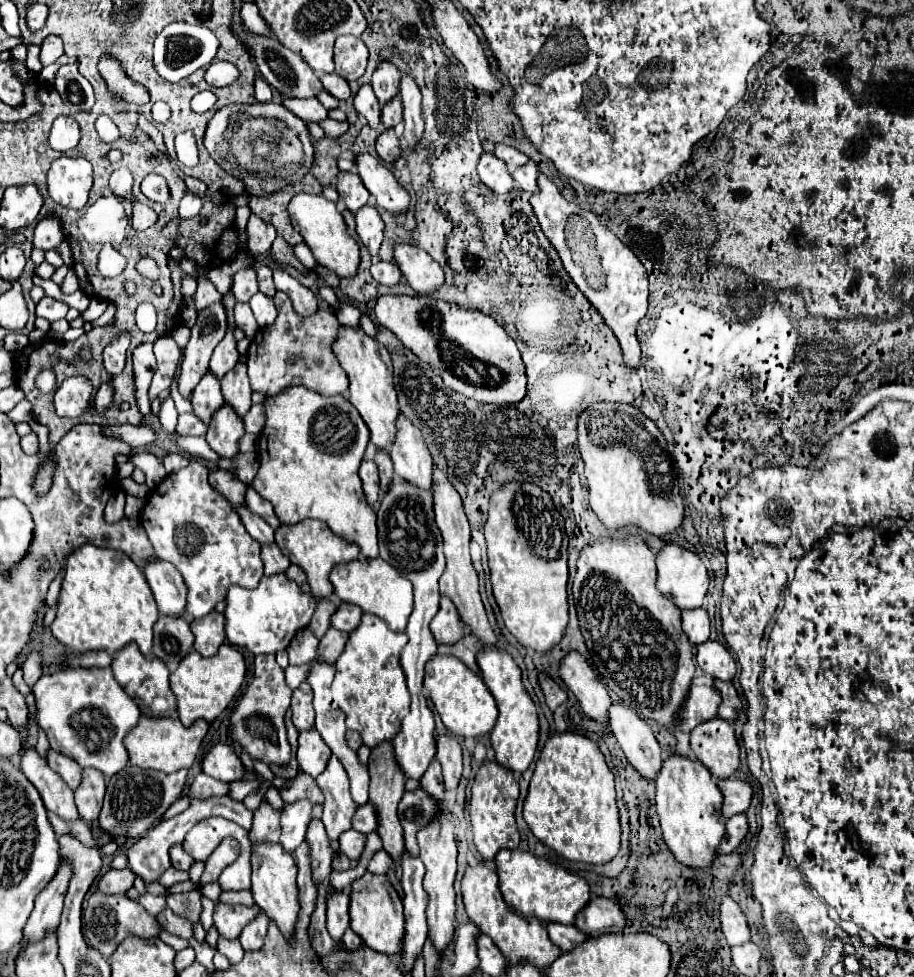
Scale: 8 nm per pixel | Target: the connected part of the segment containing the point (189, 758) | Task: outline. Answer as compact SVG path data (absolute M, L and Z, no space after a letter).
M140 716L140 722L124 736L124 746L130 756L130 764L146 770L160 770L160 772L176 772L180 768L190 768L200 744L208 732L206 720L196 720L194 726L186 728L178 718L162 718L154 720L152 716Z

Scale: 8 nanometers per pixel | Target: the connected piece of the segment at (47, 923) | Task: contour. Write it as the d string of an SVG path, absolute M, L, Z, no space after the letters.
M60 860L56 876L46 884L46 888L36 896L34 912L24 928L24 940L22 946L30 940L40 940L46 930L56 930L60 924L60 914L64 906L64 896L68 882L72 878L72 864L66 860Z

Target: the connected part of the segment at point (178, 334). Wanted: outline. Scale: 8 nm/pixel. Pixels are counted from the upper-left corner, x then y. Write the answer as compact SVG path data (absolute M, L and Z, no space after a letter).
M181 325L180 327L177 327L171 334L171 336L174 338L180 348L182 359L184 356L183 350L185 350L186 344L190 338L190 330L190 328Z

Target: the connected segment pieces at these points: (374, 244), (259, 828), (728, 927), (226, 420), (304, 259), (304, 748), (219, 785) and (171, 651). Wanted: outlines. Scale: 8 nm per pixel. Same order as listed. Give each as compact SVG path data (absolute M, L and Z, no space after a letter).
M366 204L356 212L356 234L360 242L368 248L372 258L378 254L378 248L382 244L382 230L384 230L384 222L374 206Z
M264 798L262 804L254 810L254 824L250 830L252 845L258 842L278 842L280 837L280 810L272 808Z
M724 896L720 900L718 918L720 918L722 934L726 936L726 940L728 940L730 946L738 946L738 944L744 944L744 942L750 940L750 930L748 930L746 918L740 912L738 904L730 896Z
M230 404L220 406L208 424L206 442L214 448L222 458L230 458L238 452L238 440L246 434L242 418L230 408Z
M300 242L300 244L296 244L294 246L294 254L296 254L296 258L308 268L308 270L314 270L316 268L316 262L314 262L314 256L312 256L312 252L310 252L310 248L306 246L306 242Z
M302 732L298 738L298 764L300 770L316 778L324 772L330 752L326 752L326 744L322 744L322 738L316 732Z
M201 772L191 784L188 795L191 798L204 799L222 796L222 794L228 794L228 792L230 792L228 783L214 780L214 778L210 778L210 776L206 776L206 774Z
M160 616L154 624L154 646L152 654L160 658L170 672L174 672L180 660L192 650L194 634L186 620L166 620Z

